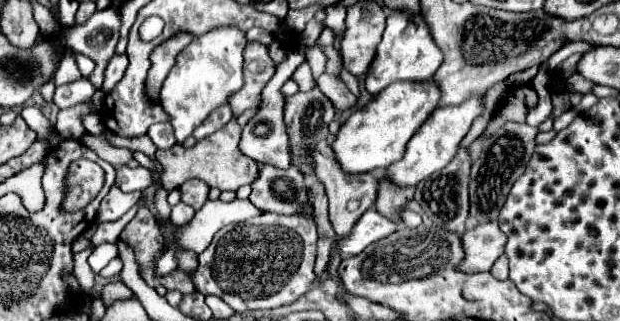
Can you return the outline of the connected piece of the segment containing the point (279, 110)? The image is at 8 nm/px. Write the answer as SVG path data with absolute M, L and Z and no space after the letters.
M293 45L287 53L287 59L283 63L277 65L275 75L271 77L271 81L265 85L263 89L263 105L257 111L257 115L243 127L241 133L241 143L239 149L243 155L247 155L249 159L257 161L257 163L267 163L279 169L289 169L291 167L291 155L289 155L289 137L287 137L287 129L283 123L283 95L281 95L281 85L293 75L293 71L305 61L305 47L303 45Z

